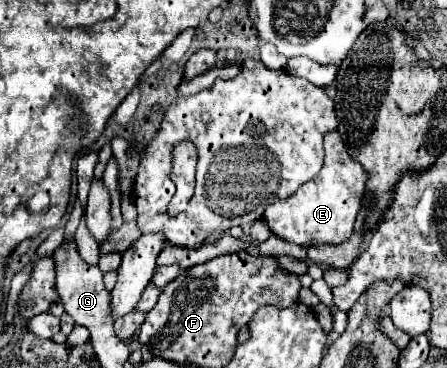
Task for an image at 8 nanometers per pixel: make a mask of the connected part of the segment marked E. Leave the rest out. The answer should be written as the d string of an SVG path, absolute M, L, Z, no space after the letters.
M337 131L323 137L325 161L323 169L314 178L303 184L291 199L283 199L267 207L263 219L273 235L297 243L301 247L311 245L339 245L351 237L357 213L363 205L365 179L367 173L363 167L353 161L347 153L347 147Z

